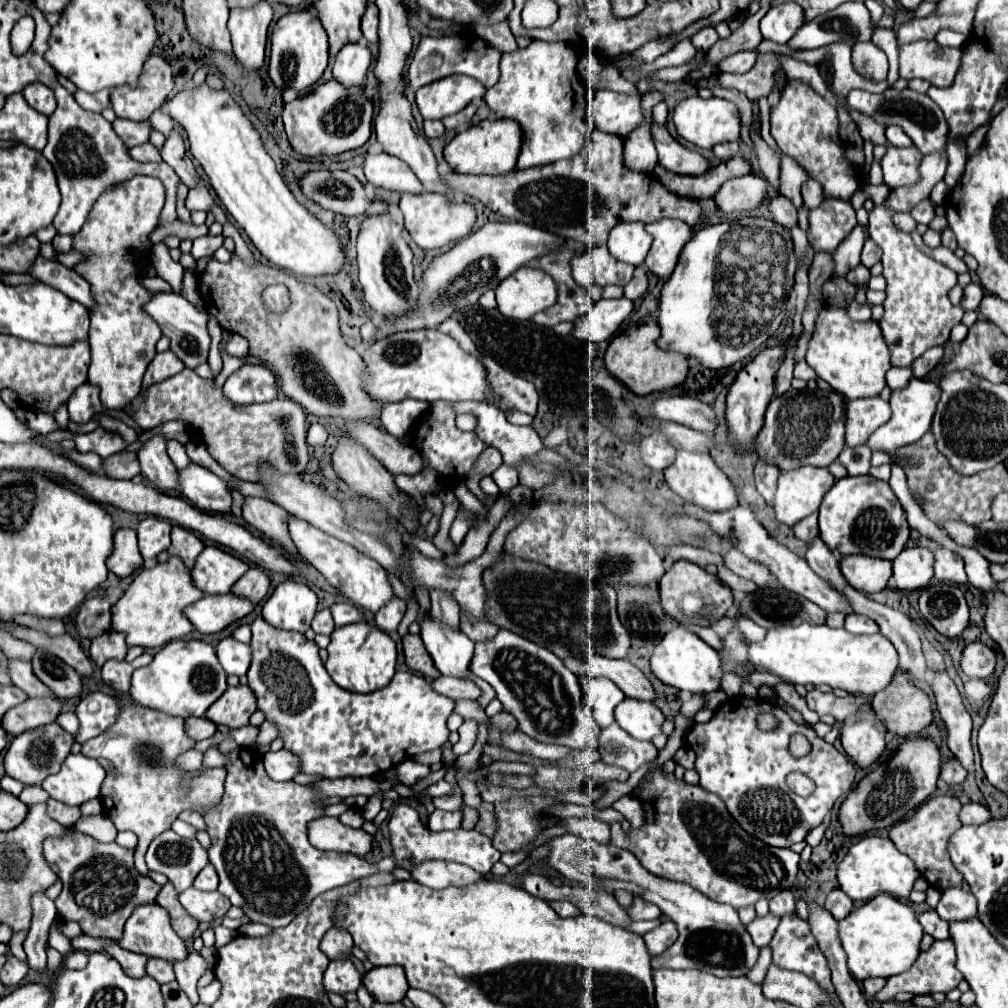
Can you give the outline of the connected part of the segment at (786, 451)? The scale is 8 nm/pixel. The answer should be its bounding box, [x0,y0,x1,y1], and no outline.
[756,390,846,470]

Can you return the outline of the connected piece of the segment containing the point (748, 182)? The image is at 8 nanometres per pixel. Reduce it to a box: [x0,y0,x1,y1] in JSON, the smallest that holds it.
[714,174,766,212]

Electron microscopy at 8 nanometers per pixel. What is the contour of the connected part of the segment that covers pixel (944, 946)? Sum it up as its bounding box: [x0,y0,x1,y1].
[876,940,962,1002]

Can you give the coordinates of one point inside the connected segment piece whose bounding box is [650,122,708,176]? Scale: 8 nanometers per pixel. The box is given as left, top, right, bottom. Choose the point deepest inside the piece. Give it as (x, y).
(672, 156)

